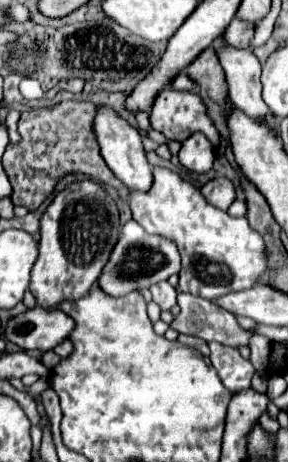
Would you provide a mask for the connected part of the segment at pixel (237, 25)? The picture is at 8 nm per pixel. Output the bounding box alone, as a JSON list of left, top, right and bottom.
[224,18,256,48]

